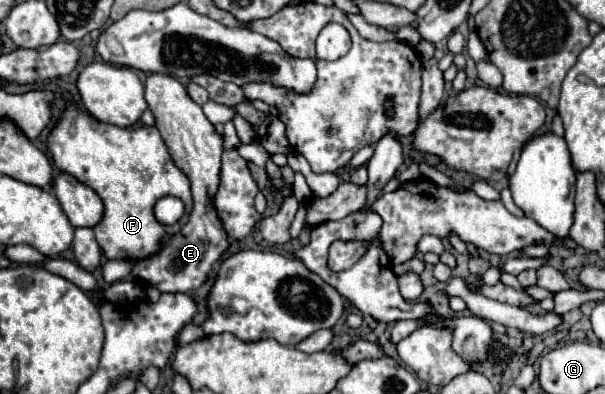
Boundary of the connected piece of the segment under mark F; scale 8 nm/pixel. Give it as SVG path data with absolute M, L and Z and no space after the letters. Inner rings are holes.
M65 92L63 98L65 98L65 112L59 118L57 126L53 126L53 130L49 132L47 148L49 148L51 158L53 158L53 162L55 162L55 166L59 170L75 176L79 182L83 182L89 188L93 188L97 192L97 196L103 200L103 206L105 206L103 218L93 228L99 248L103 250L107 260L119 260L121 258L121 260L137 262L137 260L153 256L153 252L161 250L161 240L165 236L177 234L189 220L189 214L193 210L189 178L173 164L173 158L171 158L169 150L167 150L167 144L163 142L163 138L161 138L161 134L159 134L159 130L155 126L139 124L139 126L133 126L133 128L119 128L119 126L103 124L103 122L95 120L93 116L81 112L69 92ZM163 196L177 196L185 204L183 218L173 226L159 224L155 220L155 216L153 216L153 206Z

